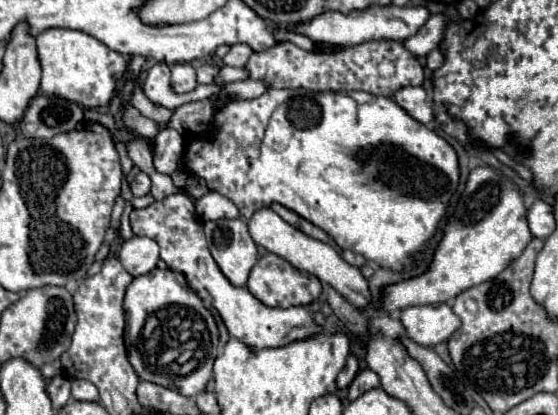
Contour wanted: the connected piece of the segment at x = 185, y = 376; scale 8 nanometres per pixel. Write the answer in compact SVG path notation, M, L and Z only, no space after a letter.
M154 269L142 277L136 277L124 297L126 309L126 347L128 359L142 381L150 381L168 389L182 393L184 397L194 397L204 391L208 379L212 377L212 365L218 355L218 327L212 313L204 307L202 299L186 285L184 275L170 269Z

